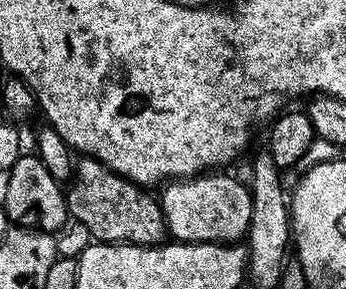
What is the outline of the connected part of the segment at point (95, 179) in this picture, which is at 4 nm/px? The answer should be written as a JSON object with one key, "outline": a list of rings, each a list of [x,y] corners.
{"outline":[[[81,156],[76,160],[78,162],[73,170],[73,183],[67,186],[68,213],[73,222],[81,222],[82,228],[90,234],[90,239],[98,242],[126,242],[132,246],[160,246],[166,241],[165,217],[161,212],[160,201],[154,195],[152,198],[148,189],[119,177],[97,158]]]}

